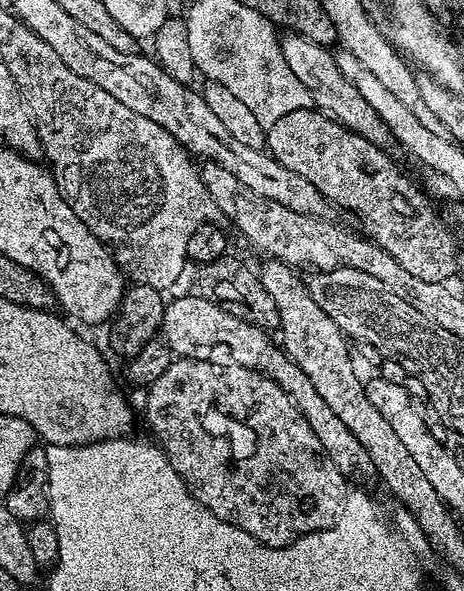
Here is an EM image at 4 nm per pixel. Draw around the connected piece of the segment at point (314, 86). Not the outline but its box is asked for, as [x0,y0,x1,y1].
[281,34,391,148]

